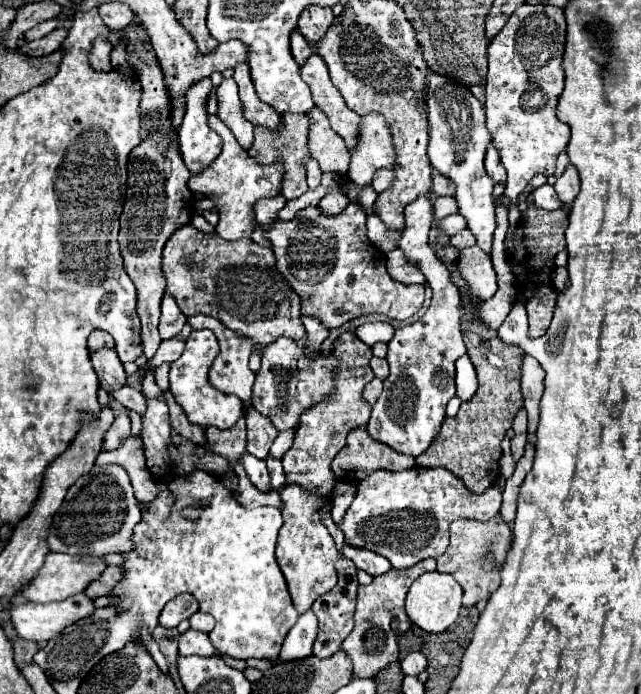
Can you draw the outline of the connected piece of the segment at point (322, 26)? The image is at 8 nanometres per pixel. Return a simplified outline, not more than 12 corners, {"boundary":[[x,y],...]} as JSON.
{"boundary":[[310,6],[298,20],[300,34],[316,46],[332,26],[330,8]]}

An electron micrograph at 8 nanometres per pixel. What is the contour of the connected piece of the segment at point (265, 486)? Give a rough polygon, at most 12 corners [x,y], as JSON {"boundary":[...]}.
{"boundary":[[242,454],[246,474],[260,492],[270,492],[266,462]]}

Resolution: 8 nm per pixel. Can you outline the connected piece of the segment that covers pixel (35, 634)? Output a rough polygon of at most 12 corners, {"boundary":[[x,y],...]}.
{"boundary":[[84,594],[52,604],[10,608],[18,636],[50,640],[68,624],[92,616]]}

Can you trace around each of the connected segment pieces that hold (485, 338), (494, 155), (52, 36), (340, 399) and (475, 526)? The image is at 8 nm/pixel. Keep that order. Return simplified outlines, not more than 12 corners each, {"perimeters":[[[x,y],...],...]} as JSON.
{"perimeters":[[[452,246],[434,248],[460,290],[464,342],[480,388],[416,464],[482,494],[524,406],[524,350],[468,324],[472,300]],[[498,150],[486,152],[486,172],[494,184],[506,184],[506,172],[498,160]],[[56,28],[20,52],[30,58],[48,56],[62,46],[68,28]],[[342,332],[336,392],[302,414],[286,484],[330,496],[330,464],[366,428],[372,348]],[[456,520],[438,570],[458,580],[462,606],[500,586],[512,530]]]}

